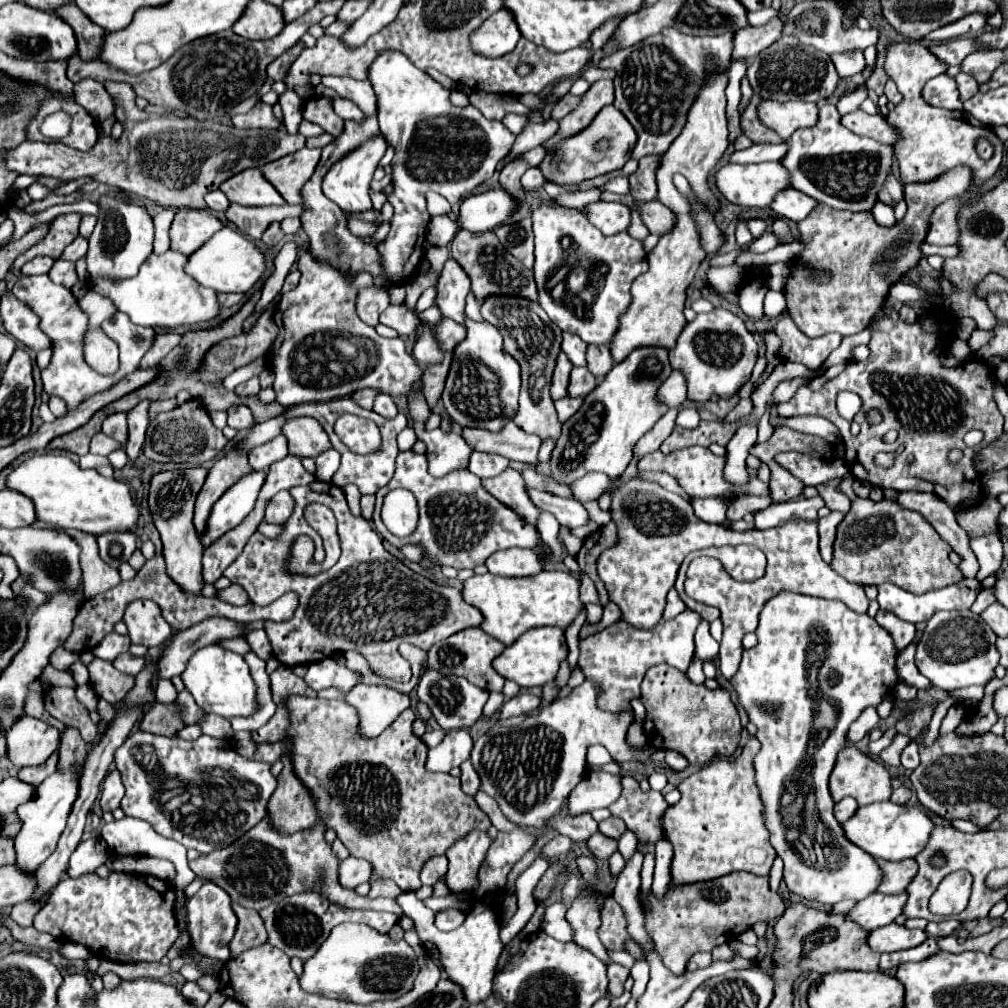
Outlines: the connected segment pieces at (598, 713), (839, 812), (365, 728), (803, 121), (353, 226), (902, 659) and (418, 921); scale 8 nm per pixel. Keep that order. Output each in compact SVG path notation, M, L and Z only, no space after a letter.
M585 680L581 686L573 688L569 696L545 706L539 716L527 718L519 726L495 726L475 740L471 764L481 778L481 790L497 800L509 820L519 826L543 828L545 820L563 808L569 792L587 774L587 746L603 745L615 762L647 762L655 752L651 746L633 750L625 744L625 732L629 724L635 722L635 714L631 710L601 710L597 706L599 694L601 686L593 680Z
M843 798L841 802L835 804L833 814L835 814L835 818L837 818L839 822L845 822L845 820L849 820L849 816L853 816L853 812L855 812L857 808L859 808L859 804L857 804L853 798Z
M357 684L345 694L345 702L357 710L359 726L357 732L365 740L379 736L393 720L409 708L409 698L387 686Z
M763 100L757 106L757 112L761 124L777 132L783 140L789 138L791 132L795 132L797 128L807 128L817 122L817 106L803 100Z
M349 220L347 226L349 226L349 232L351 232L353 236L357 236L357 238L369 236L369 234L373 234L375 228L377 228L373 222L365 222L365 220Z
M918 630L911 644L897 654L897 678L899 678L899 682L905 682L905 684L915 686L915 688L929 686L929 680L925 680L925 676L921 676L921 672L917 672L917 666L913 662L913 656L915 656L917 644L922 634L923 631Z
M403 892L397 898L397 904L403 908L405 900L409 900L409 906L407 906L409 914L407 916L415 922L421 944L425 946L427 954L433 960L437 960L439 966L443 966L449 980L455 982L457 986L461 986L467 1004L479 1004L479 1002L487 1000L491 994L491 988L493 988L497 958L503 950L503 942L499 938L499 920L497 920L497 914L491 912L491 906L477 900L475 902L477 908L473 908L473 912L467 916L463 926L459 926L451 932L441 932L433 924L433 912L427 910L427 906L421 900L417 900L415 892Z

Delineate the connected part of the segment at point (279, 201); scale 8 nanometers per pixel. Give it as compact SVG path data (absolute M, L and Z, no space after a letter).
M249 168L231 176L221 184L225 196L241 206L283 206L285 198L273 188L273 184L261 174L259 168Z

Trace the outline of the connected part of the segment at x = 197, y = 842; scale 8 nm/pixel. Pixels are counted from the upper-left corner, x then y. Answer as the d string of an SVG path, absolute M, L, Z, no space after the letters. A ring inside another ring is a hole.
M135 730L121 748L115 752L115 766L121 772L125 798L121 800L121 810L125 816L135 816L153 826L153 830L165 838L173 838L185 848L195 848L201 854L209 854L215 848L225 848L249 832L267 816L267 802L277 788L277 780L271 774L271 764L249 760L241 756L227 738L199 736L193 742L181 738L167 738L143 730ZM179 786L191 786L191 812L169 812L173 798L179 794Z

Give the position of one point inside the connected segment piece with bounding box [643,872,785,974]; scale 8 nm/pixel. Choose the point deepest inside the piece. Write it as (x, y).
(690, 918)

